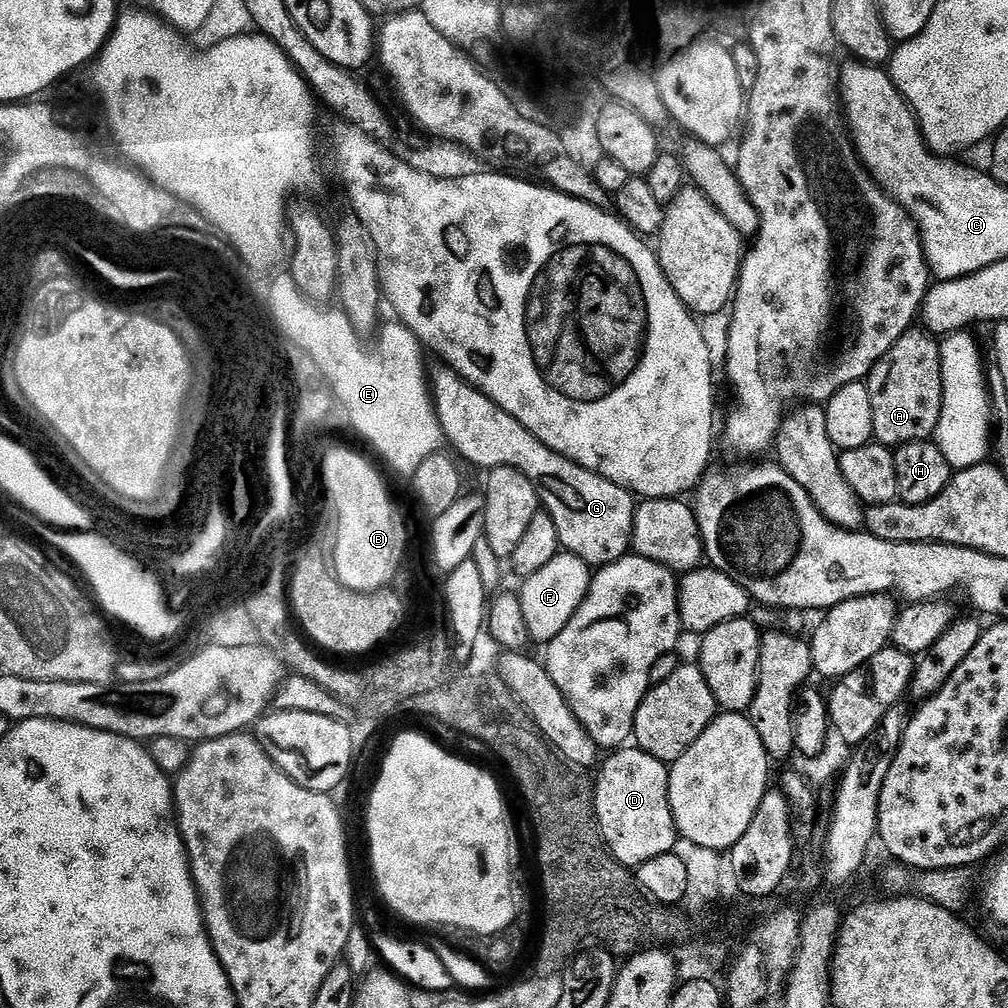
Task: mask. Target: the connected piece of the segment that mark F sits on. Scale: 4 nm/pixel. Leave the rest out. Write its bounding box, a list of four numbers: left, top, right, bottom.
[518,550,593,641]

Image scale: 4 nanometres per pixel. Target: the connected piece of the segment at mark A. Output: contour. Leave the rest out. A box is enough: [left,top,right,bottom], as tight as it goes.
[866,326,942,446]

